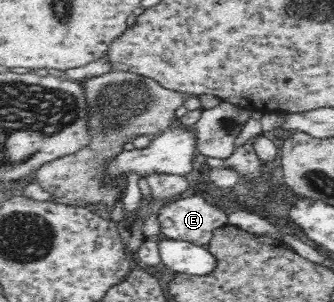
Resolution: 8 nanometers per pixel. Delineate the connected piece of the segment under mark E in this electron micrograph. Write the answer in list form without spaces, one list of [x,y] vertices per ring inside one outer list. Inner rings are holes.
[[[199,195],[167,200],[157,210],[156,218],[164,239],[190,241],[200,246],[208,246],[213,233],[229,224],[222,207],[212,206]]]

